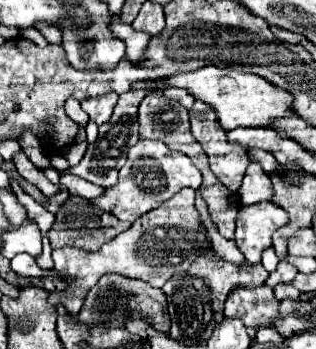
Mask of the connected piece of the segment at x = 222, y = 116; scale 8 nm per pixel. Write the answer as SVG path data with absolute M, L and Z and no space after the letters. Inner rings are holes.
M203 66L193 72L161 78L161 82L175 88L185 88L195 100L209 104L217 112L219 124L225 130L233 130L235 126L269 126L271 118L281 118L291 112L291 94L285 90L275 90L275 86L255 74L243 74L231 68Z

